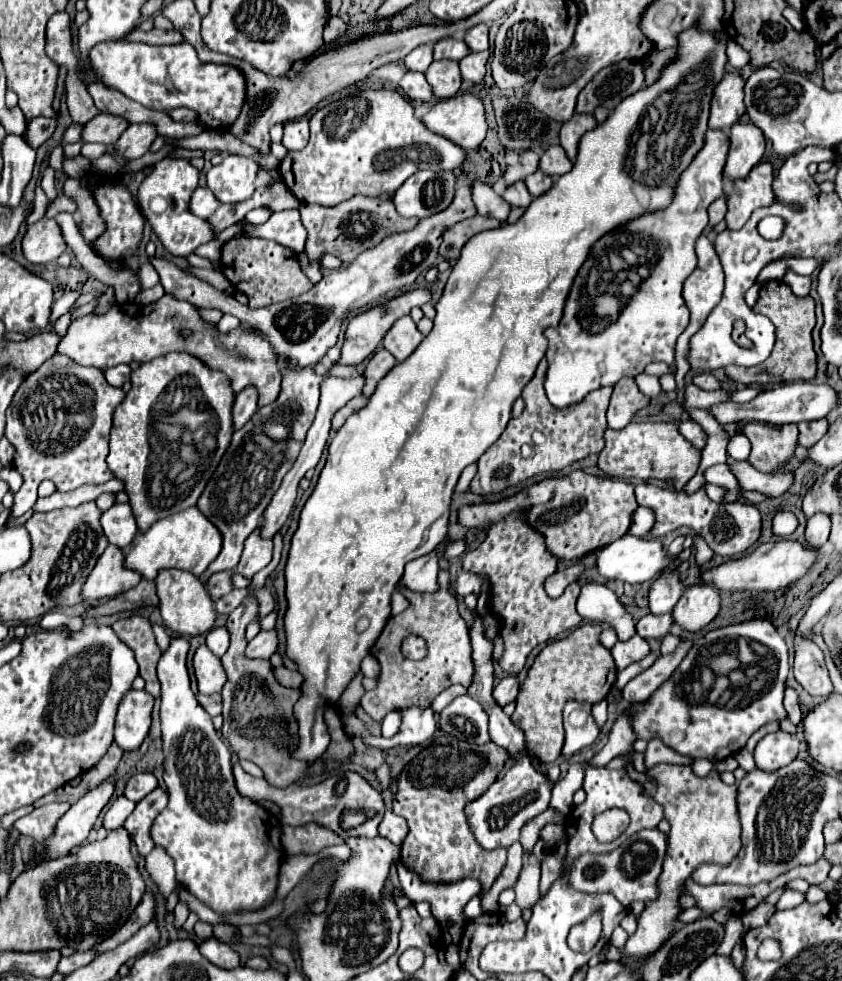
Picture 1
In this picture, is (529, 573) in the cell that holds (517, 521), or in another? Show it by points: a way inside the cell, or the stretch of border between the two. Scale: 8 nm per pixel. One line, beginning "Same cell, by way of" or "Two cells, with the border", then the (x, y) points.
Same cell, by way of (530, 540)

